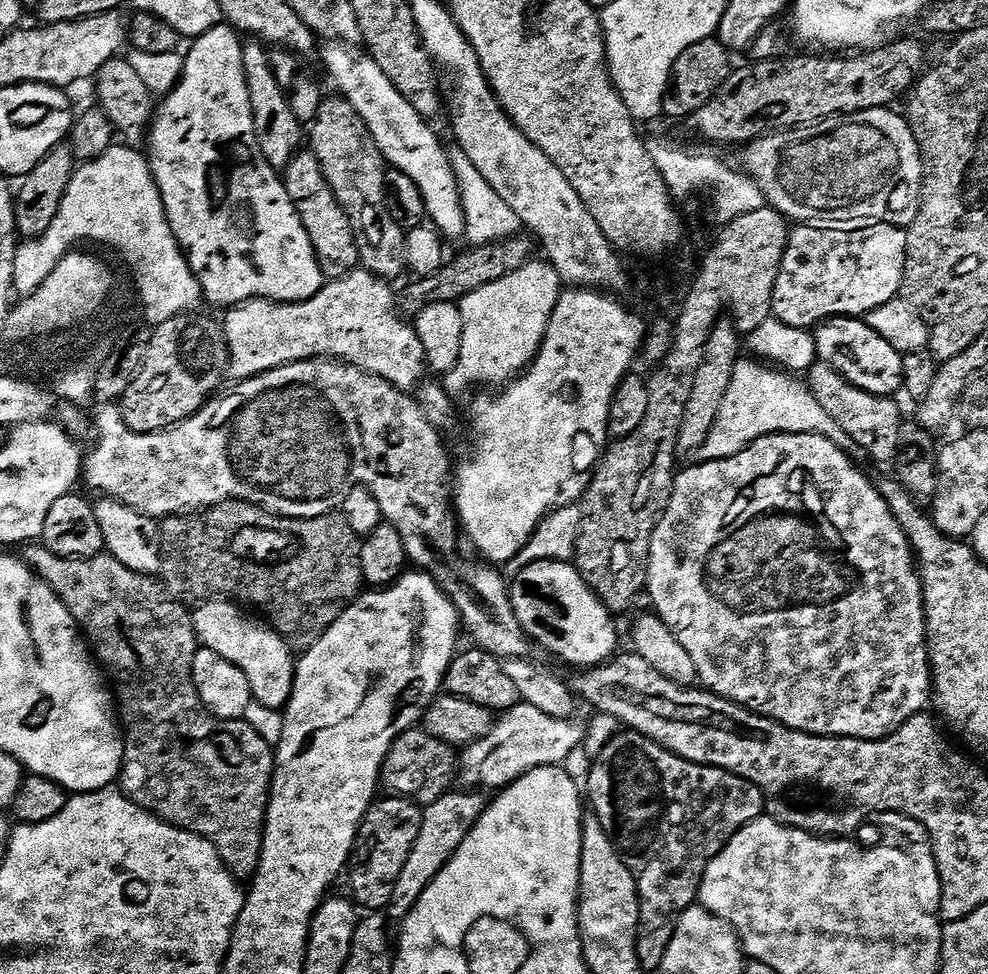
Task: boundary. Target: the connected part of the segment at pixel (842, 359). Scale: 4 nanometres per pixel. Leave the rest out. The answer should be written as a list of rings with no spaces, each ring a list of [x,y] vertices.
[[[832,317],[818,324],[813,333],[817,357],[859,389],[876,396],[892,396],[903,389],[903,355],[875,334],[863,319]]]

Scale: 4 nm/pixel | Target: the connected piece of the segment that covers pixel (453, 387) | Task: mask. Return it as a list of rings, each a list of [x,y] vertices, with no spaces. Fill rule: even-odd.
[[[536,258],[512,272],[498,282],[490,282],[466,294],[459,301],[460,349],[458,358],[449,372],[443,377],[442,387],[449,396],[459,398],[471,384],[500,384],[511,381],[522,369],[525,369],[532,357],[540,351],[540,344],[544,340],[544,331],[548,328],[548,320],[552,316],[554,306],[560,300],[562,281],[560,275],[552,269],[552,265],[543,259]]]

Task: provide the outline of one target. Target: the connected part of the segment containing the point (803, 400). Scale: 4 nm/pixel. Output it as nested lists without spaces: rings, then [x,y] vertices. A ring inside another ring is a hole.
[[[737,359],[712,432],[702,445],[705,457],[733,456],[758,438],[772,436],[776,432],[813,432],[815,436],[824,436],[837,446],[849,443],[846,430],[842,430],[842,426],[838,426],[838,422],[834,422],[834,418],[830,418],[830,414],[822,410],[822,406],[818,406],[807,387],[800,385],[799,388],[791,380],[793,377],[783,371],[771,372],[755,359],[744,359]],[[732,420],[736,420],[736,424],[732,424]]]

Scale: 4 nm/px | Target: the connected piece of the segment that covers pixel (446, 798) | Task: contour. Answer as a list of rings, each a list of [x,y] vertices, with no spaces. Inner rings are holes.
[[[464,790],[466,792],[445,792],[438,802],[427,805],[420,817],[420,829],[418,838],[406,858],[406,866],[402,866],[402,874],[398,874],[398,882],[394,886],[392,899],[386,905],[386,912],[393,921],[403,921],[404,917],[412,910],[412,905],[418,902],[418,898],[426,890],[441,868],[447,864],[456,846],[463,842],[468,835],[473,823],[478,819],[486,807],[485,793],[480,790]]]

